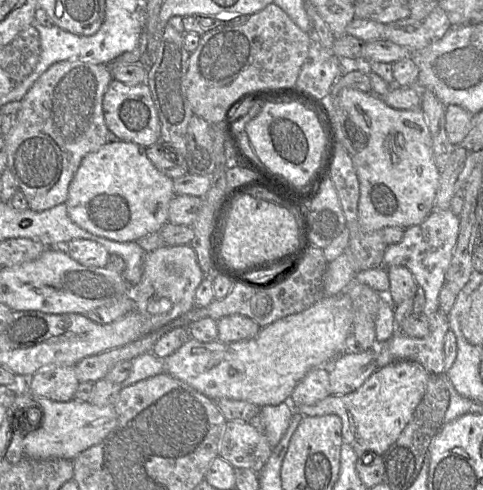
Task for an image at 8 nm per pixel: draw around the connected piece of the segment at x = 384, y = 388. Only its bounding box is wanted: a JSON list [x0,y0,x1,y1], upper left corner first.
[293,360,429,458]

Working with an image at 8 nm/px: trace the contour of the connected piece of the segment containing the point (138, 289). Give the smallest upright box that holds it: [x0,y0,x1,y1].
[127,244,204,331]

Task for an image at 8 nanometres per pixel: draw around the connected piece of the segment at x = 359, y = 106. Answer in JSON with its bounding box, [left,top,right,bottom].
[339,88,440,231]

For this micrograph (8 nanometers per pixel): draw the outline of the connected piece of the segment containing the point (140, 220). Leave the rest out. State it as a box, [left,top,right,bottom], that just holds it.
[65,141,175,242]

